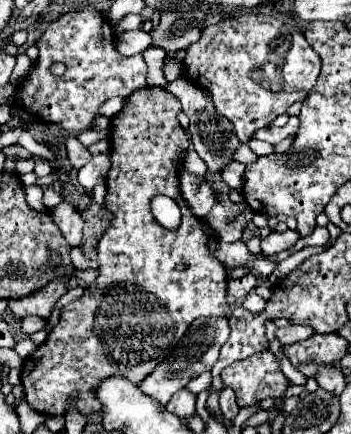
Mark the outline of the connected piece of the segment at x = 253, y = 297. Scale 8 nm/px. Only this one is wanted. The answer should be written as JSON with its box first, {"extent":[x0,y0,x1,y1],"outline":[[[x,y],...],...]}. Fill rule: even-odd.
{"extent":[242,293,266,313],"outline":[[[250,293],[246,299],[244,299],[244,303],[242,303],[248,311],[252,311],[252,313],[258,313],[258,311],[262,311],[264,309],[264,305],[266,305],[266,301],[262,299],[262,297],[258,297],[256,293]]]}

